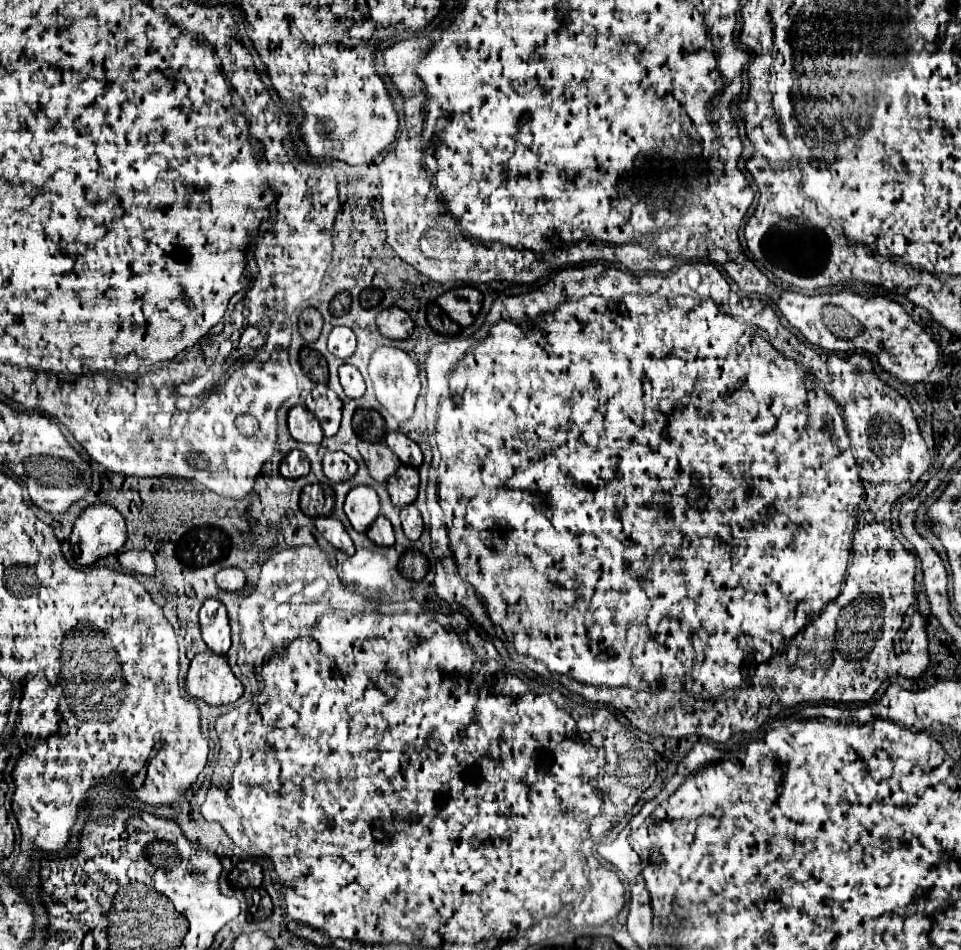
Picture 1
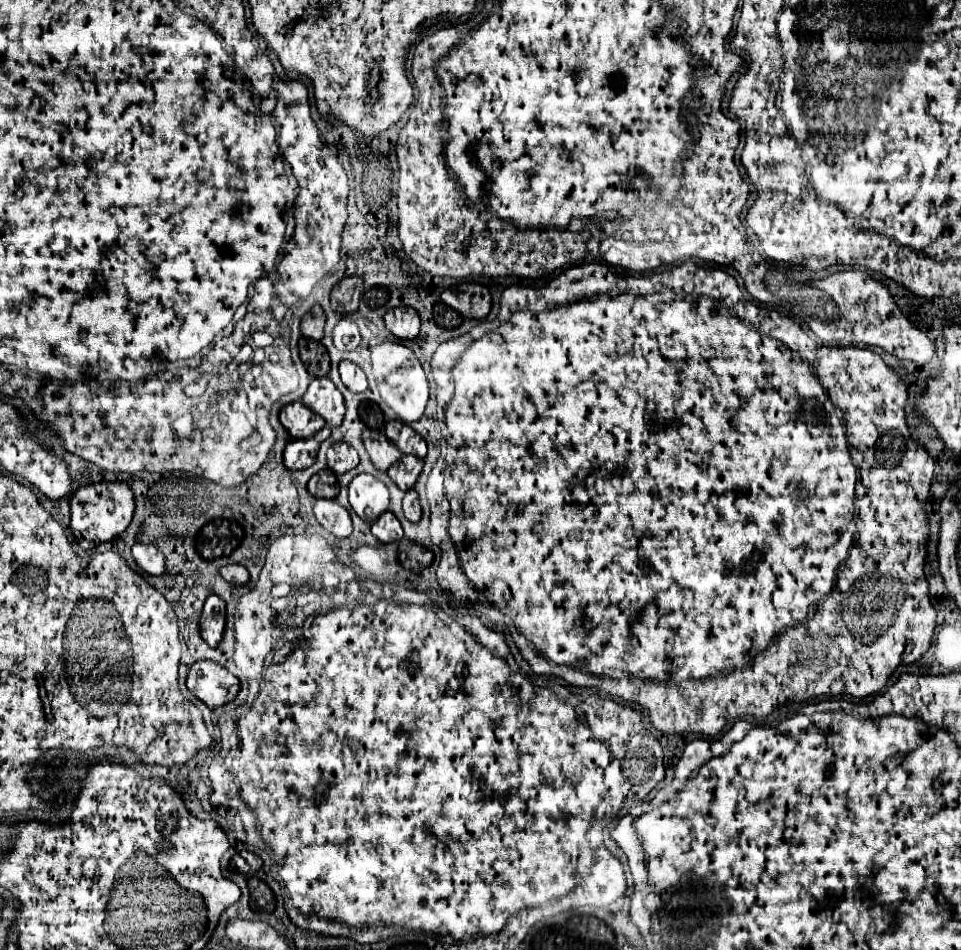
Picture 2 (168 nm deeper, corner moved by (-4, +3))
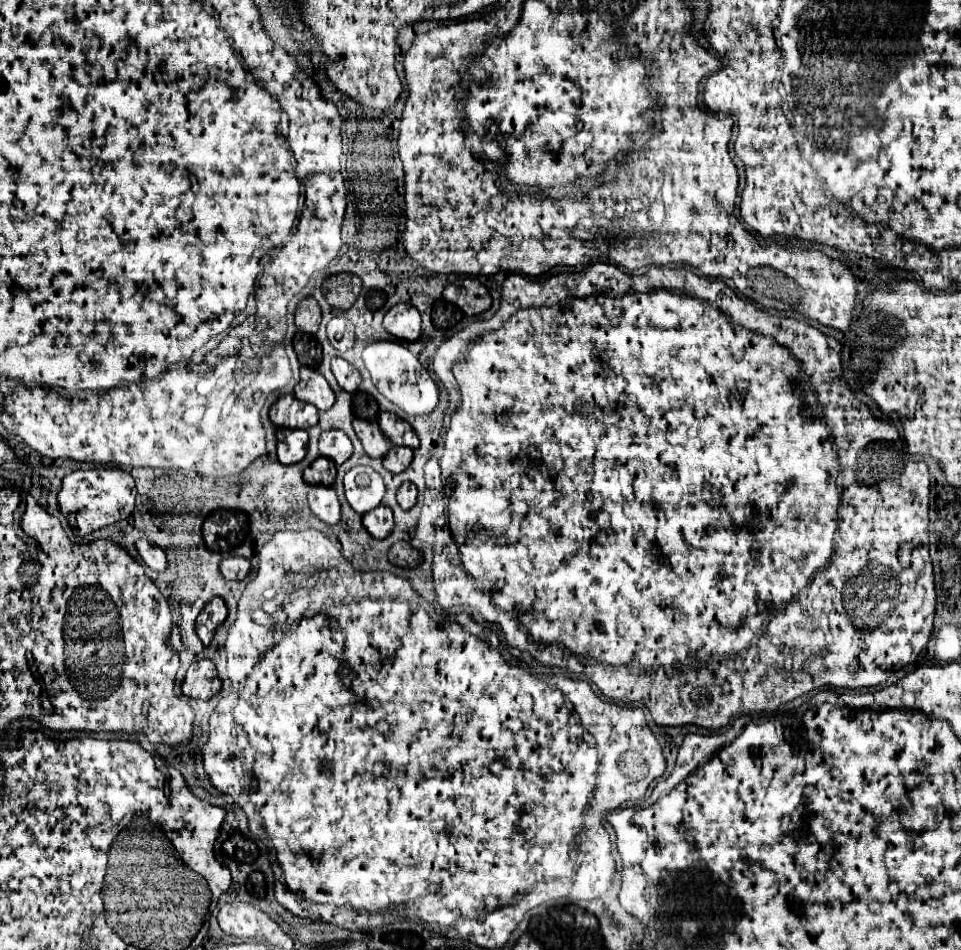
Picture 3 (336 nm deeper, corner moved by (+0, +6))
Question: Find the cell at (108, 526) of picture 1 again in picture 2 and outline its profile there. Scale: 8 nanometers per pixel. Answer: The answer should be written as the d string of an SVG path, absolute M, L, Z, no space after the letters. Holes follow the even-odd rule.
M99 482L79 488L71 496L71 530L83 550L93 550L103 542L115 540L131 522L135 510L133 492L123 482Z

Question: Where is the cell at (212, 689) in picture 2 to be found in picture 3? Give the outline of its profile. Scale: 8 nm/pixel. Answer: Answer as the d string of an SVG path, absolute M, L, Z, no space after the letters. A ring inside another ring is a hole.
M201 659L193 663L187 669L187 675L181 685L183 695L191 699L201 699L201 701L209 701L219 689L221 689L221 681L217 677L213 661L209 659Z

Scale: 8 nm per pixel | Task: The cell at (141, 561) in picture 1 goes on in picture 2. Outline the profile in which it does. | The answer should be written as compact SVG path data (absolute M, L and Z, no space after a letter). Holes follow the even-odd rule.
M135 544L131 548L133 558L137 562L137 566L149 574L149 576L161 576L165 572L165 558L161 554L161 550L153 544Z

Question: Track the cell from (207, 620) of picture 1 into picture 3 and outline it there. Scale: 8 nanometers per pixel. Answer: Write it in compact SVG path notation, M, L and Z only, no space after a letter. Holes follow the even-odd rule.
M215 597L205 605L205 609L197 617L197 635L203 645L209 645L219 625L227 619L227 605L221 597Z

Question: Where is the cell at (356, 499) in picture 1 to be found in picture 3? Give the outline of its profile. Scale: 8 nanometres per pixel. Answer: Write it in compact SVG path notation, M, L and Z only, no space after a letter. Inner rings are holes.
M359 465L347 471L345 497L359 515L379 507L383 495L385 495L385 485L375 469Z

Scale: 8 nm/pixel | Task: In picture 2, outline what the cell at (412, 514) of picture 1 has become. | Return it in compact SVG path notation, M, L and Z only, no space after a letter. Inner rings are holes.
M415 490L405 492L403 512L405 512L409 522L419 522L421 520L421 504L419 504L419 494Z

